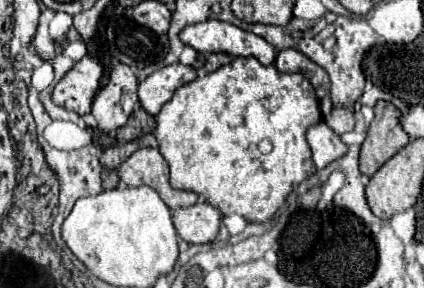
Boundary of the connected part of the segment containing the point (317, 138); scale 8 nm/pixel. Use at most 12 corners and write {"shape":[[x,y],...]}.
{"shape":[[324,120],[306,130],[320,170],[346,154],[340,136]]}

